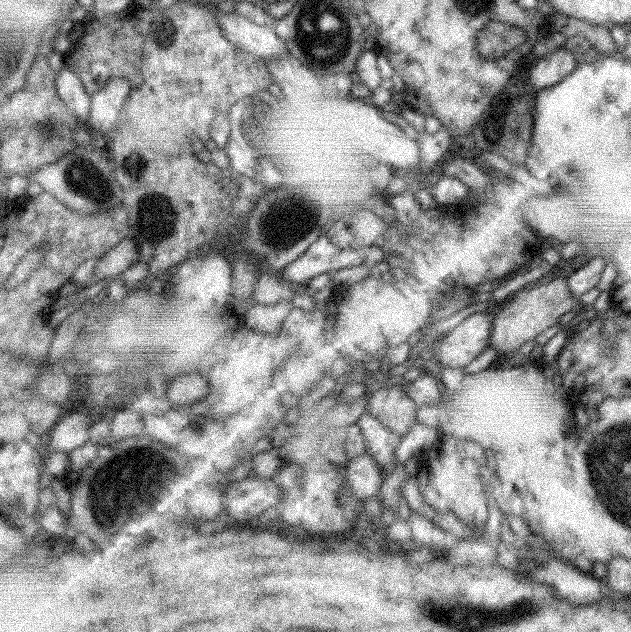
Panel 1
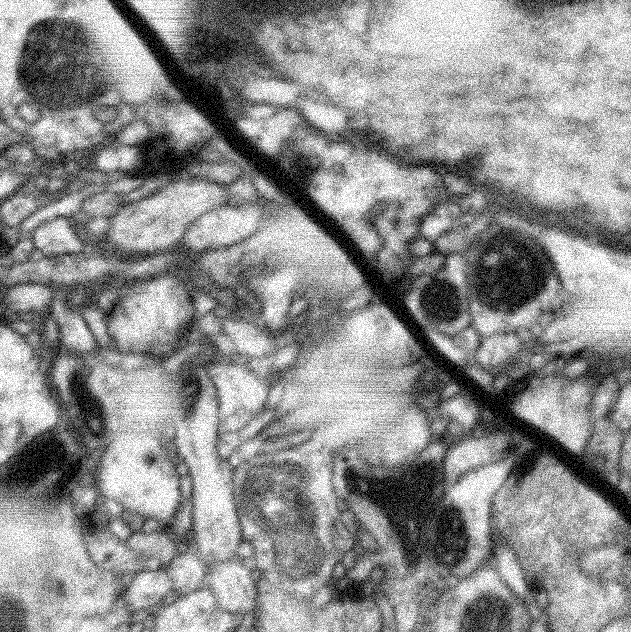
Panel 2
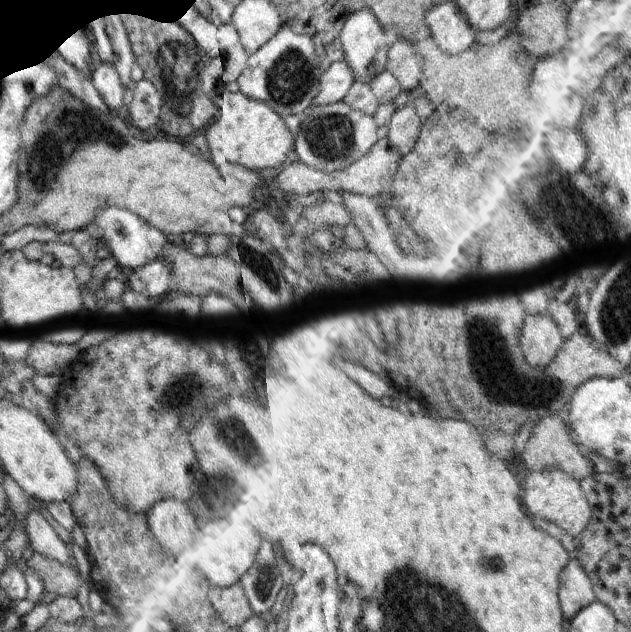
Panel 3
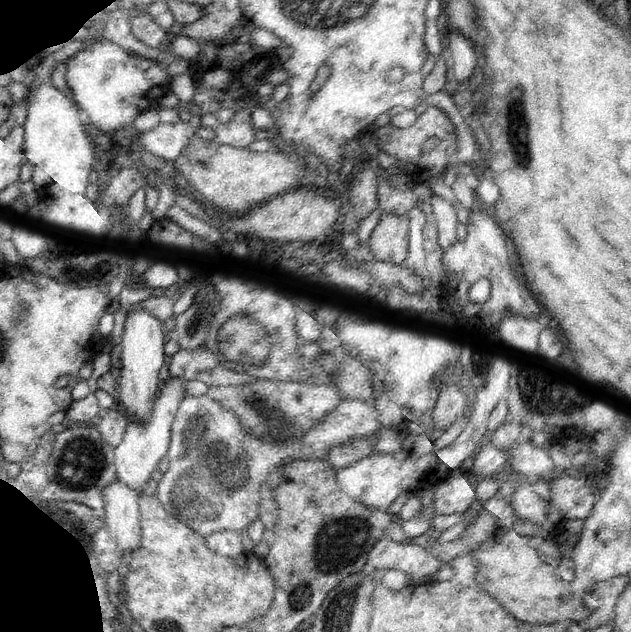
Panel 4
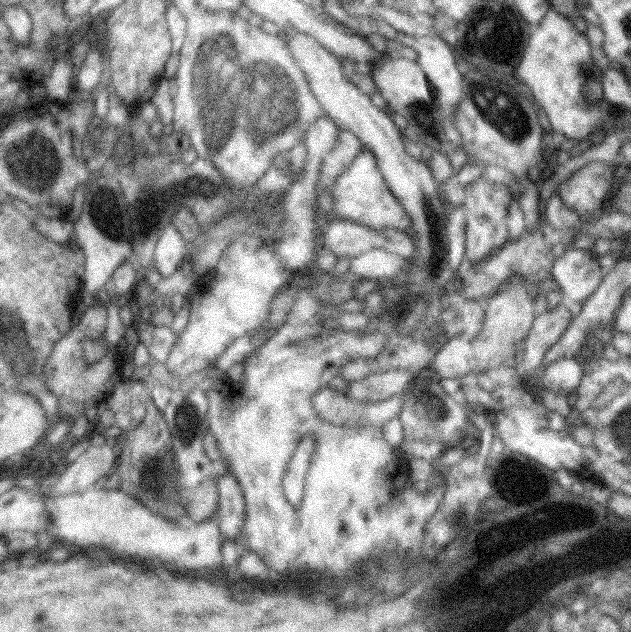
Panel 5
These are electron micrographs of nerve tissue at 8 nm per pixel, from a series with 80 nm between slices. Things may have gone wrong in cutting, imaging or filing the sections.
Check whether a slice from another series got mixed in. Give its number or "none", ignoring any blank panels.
3

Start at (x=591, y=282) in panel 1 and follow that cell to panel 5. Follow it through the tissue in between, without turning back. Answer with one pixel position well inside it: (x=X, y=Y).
(x=578, y=274)

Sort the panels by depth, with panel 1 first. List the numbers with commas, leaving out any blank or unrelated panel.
1, 4, 2, 5

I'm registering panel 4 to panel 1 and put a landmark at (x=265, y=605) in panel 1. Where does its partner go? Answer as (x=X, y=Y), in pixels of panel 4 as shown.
(x=583, y=249)

